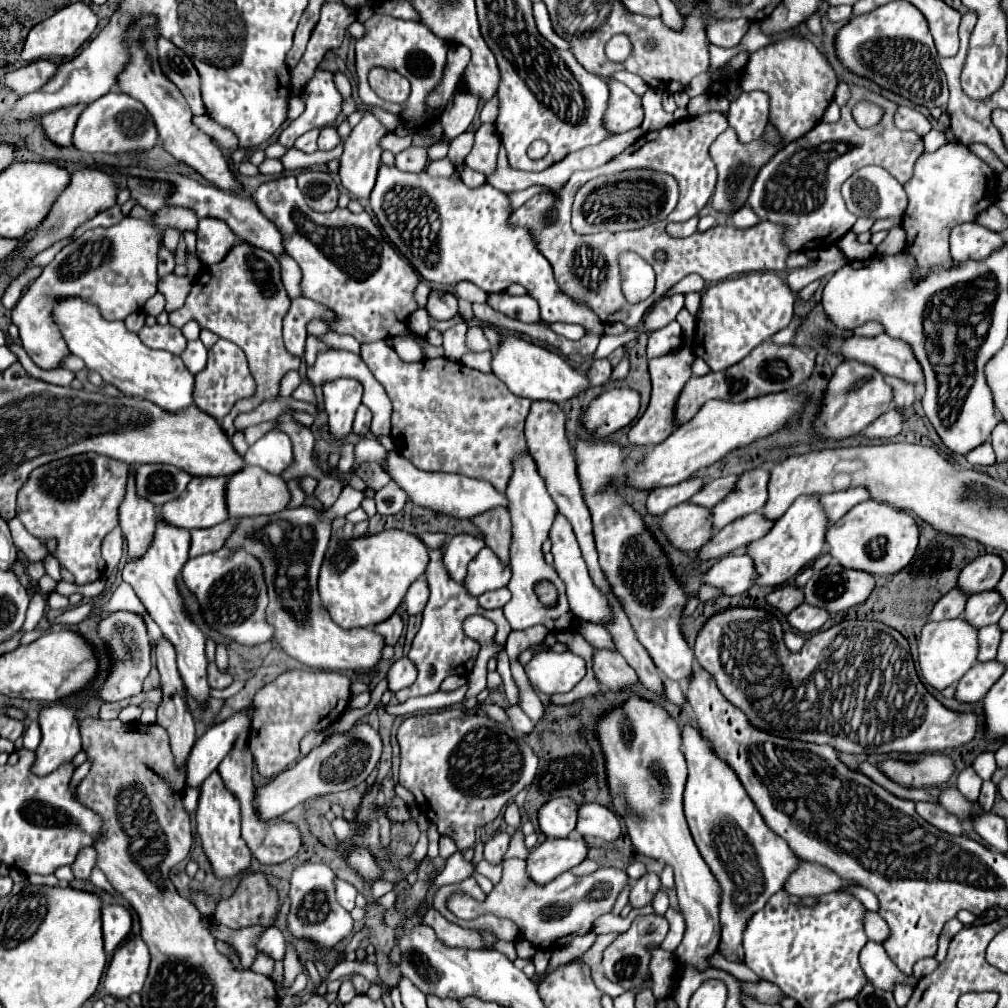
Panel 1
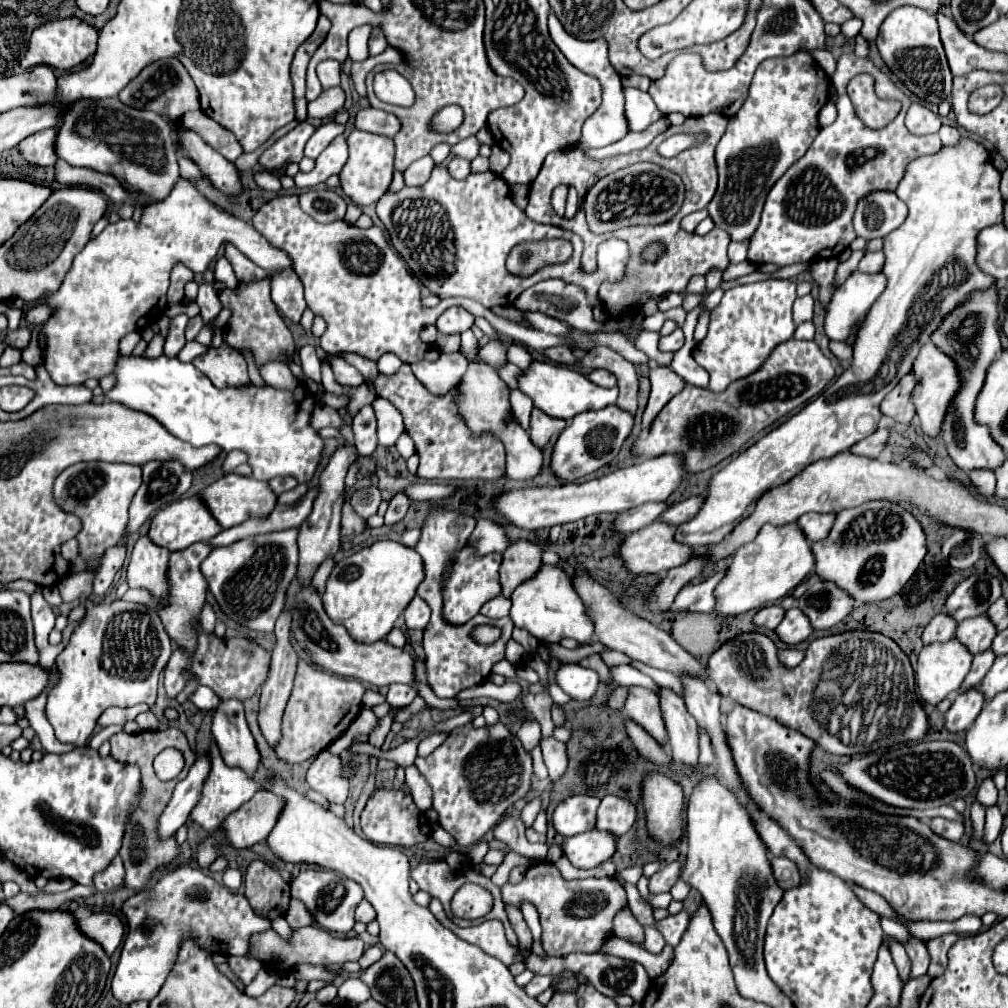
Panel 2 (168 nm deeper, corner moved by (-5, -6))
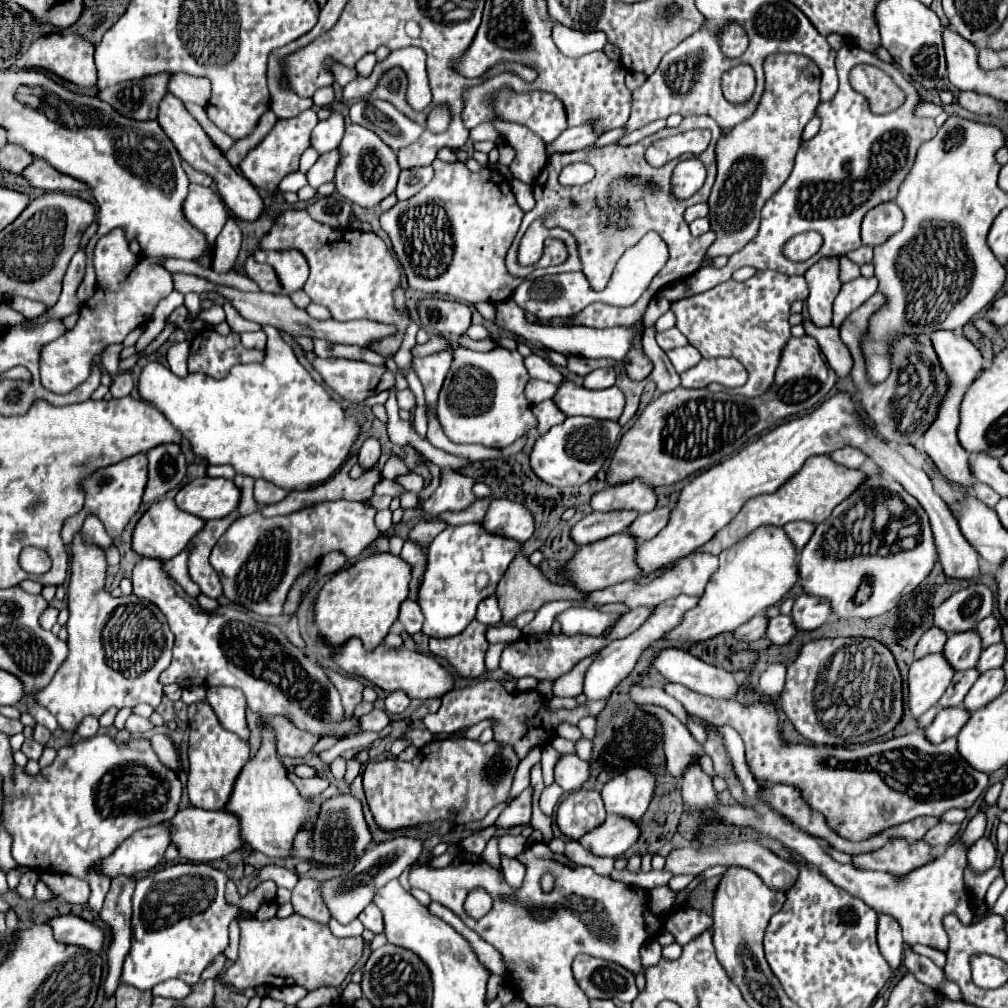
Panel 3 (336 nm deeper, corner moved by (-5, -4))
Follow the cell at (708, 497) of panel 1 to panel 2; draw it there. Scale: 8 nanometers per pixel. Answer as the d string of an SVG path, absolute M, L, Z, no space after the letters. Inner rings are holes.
M696 495L696 497L690 497L686 501L680 501L676 505L670 505L670 509L666 509L666 513L662 513L662 521L664 523L670 523L670 525L680 525L680 523L686 523L690 519L694 519L694 515L698 515L698 511L702 509L704 505L704 495Z

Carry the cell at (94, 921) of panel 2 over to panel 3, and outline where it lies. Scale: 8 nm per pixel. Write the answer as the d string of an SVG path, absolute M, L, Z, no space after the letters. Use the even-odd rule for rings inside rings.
M62 915L62 917L52 917L46 923L52 927L54 939L58 943L84 947L88 951L100 951L104 945L104 931L94 923L84 921L82 917Z

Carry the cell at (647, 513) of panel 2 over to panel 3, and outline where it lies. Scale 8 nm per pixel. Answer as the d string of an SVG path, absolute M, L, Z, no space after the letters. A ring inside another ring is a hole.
M592 511L584 519L580 519L572 529L570 537L576 545L588 545L596 543L600 539L606 539L610 535L622 533L628 529L628 525L638 517L638 513L622 511L622 513L598 513Z

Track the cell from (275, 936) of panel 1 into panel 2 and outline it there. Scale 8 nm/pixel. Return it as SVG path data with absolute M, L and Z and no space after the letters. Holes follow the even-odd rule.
M180 867L180 869L164 875L150 891L132 895L130 899L124 901L122 913L128 919L130 931L128 931L128 937L126 937L122 953L120 953L116 973L112 977L112 993L120 1003L126 1003L126 1005L130 1005L132 1001L138 1001L138 999L150 1001L160 991L160 987L166 981L166 975L174 963L174 955L184 937L188 937L188 935L198 937L198 943L214 953L216 951L228 953L228 945L230 945L230 955L250 955L250 951L252 951L250 937L254 933L262 933L271 928L269 919L254 915L254 911L250 909L250 905L242 893L230 893L230 889L226 889L224 885L214 881L210 875L202 873L200 869L192 869L192 867Z

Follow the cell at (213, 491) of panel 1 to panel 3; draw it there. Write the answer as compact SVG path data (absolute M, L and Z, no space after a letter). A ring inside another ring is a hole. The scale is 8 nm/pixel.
M160 499L152 503L150 509L138 519L132 533L132 551L136 551L140 557L150 557L150 559L160 559L160 561L172 559L174 555L186 549L190 537L194 537L194 533L198 533L202 525L204 521L200 517L182 513L182 509L178 509L172 499Z

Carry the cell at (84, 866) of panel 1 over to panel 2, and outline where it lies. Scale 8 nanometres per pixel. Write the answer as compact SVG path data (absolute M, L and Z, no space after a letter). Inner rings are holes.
M116 855L106 869L102 869L100 873L94 875L94 887L96 889L112 889L112 887L120 887L122 885L122 875L124 875L124 867L122 867L122 859Z

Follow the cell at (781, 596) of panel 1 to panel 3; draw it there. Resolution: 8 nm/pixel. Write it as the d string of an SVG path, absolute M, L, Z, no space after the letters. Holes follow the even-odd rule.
M764 615L752 617L752 619L746 621L740 629L734 631L734 639L740 639L740 641L746 641L746 643L752 643L752 641L760 639L760 637L766 633L766 625L768 625L768 619L766 619Z

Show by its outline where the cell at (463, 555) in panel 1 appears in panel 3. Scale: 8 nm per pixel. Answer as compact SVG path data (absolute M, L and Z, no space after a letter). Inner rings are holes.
M492 499L482 525L492 533L514 537L516 541L528 541L534 533L534 515L518 501Z

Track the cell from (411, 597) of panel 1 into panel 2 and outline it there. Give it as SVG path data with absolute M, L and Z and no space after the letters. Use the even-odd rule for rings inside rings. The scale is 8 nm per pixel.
M414 597L410 601L410 605L404 611L404 619L406 619L406 627L408 629L424 629L430 621L430 607L422 597Z

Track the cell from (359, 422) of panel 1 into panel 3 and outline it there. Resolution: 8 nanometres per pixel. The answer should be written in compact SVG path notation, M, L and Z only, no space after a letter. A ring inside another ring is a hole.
M372 437L366 439L358 451L358 465L362 469L372 469L378 463L378 457L380 457L380 443Z

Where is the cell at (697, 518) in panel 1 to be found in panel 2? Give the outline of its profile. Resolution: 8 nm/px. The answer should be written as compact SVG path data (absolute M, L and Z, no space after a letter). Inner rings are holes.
M656 521L640 531L634 531L626 537L622 549L620 549L620 555L624 559L624 565L632 571L632 573L638 573L638 575L650 575L650 573L664 573L672 567L678 567L682 563L686 563L692 555L694 555L694 547L688 547L684 543L678 543L676 541L676 531L678 527L676 525L670 525L670 523L664 523L664 521Z

